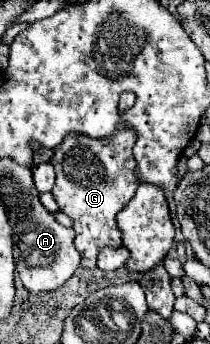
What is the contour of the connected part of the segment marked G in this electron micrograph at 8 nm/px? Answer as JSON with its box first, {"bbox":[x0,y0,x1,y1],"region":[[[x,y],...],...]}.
{"bbox":[51,122,139,268],"region":[[[125,122],[117,124],[117,130],[109,138],[85,138],[81,134],[69,134],[61,146],[53,148],[51,164],[55,168],[55,188],[53,196],[57,204],[61,206],[61,212],[65,212],[73,220],[73,230],[75,230],[75,248],[81,252],[81,266],[85,268],[95,268],[97,266],[97,254],[103,246],[121,246],[121,232],[117,230],[117,212],[133,198],[139,182],[135,178],[135,158],[133,158],[133,146],[135,146],[135,130],[131,126],[125,126]]]}

